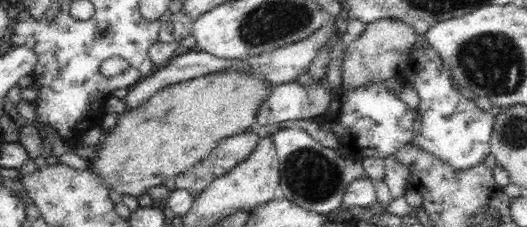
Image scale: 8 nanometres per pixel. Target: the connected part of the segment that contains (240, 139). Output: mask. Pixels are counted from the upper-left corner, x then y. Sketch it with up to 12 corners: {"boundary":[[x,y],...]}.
{"boundary":[[251,128],[221,139],[206,159],[174,178],[199,196],[247,160],[259,139]]}

